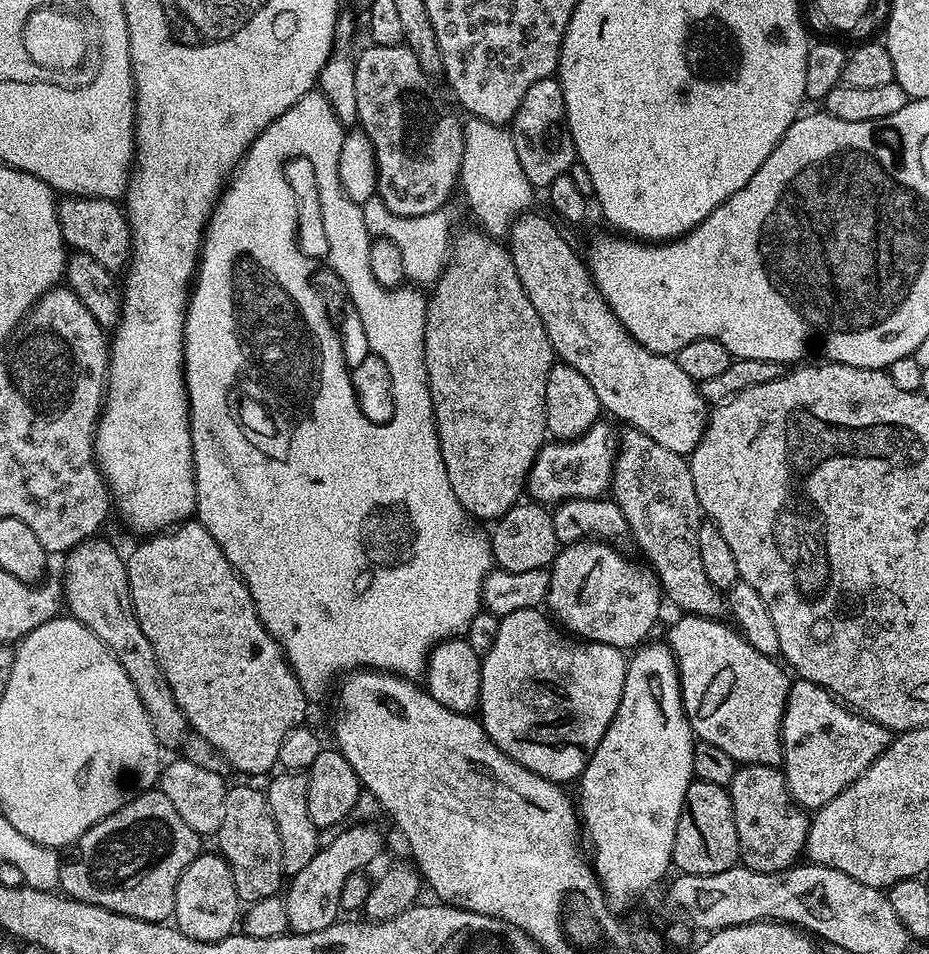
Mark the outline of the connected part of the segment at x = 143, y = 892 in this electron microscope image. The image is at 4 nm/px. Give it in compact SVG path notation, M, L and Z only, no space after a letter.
M145 790L123 804L118 811L104 820L99 820L82 838L71 845L70 851L60 861L60 888L63 895L81 900L87 904L97 904L111 912L117 912L130 918L149 920L155 924L167 921L174 913L174 898L178 878L182 878L182 870L194 862L194 858L202 851L202 837L199 832L190 830L182 818L178 818L178 810L159 790Z

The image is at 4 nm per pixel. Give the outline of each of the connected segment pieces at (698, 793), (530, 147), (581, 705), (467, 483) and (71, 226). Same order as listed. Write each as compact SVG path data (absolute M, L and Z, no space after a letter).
M693 779L686 790L682 814L674 834L673 865L677 869L680 867L683 875L705 876L722 874L722 870L737 867L739 859L738 830L734 826L734 810L728 789L714 786L714 782Z
M547 76L526 90L526 98L522 98L522 106L518 106L514 114L510 131L514 138L514 150L518 150L518 162L522 162L522 170L526 170L526 178L533 189L547 189L554 178L571 173L572 165L577 163L559 79Z
M540 608L514 610L514 614L501 616L499 617L499 621L500 625L498 626L497 637L494 639L494 644L490 647L489 652L482 656L480 666L480 707L478 709L480 725L484 727L484 733L487 734L507 756L514 758L514 762L526 766L526 770L530 770L542 778L554 781L555 784L561 786L567 785L567 780L575 781L584 773L584 767L587 766L588 760L594 754L598 742L602 742L602 734L606 734L606 730L618 710L618 702L622 698L622 690L626 682L626 674L628 673L628 660L621 649L610 646L609 644L577 642L568 634L560 636L561 629L557 627Z
M483 230L475 231L464 232L457 240L455 237L450 248L448 263L444 266L444 273L436 279L435 284L431 287L430 295L427 297L428 309L424 319L424 361L430 386L430 398L436 411L436 433L440 439L442 462L446 462L446 474L450 474L450 486L454 486L454 498L458 498L458 502L464 507L469 517L475 518L477 521L495 522L525 495L528 475L532 469L534 458L546 443L544 427L546 422L544 413L546 410L546 378L550 378L554 353L550 338L546 334L546 326L542 326L542 318L538 318L538 310L534 310L534 306L530 306L530 298L526 298L526 290L522 290L518 270L514 270L514 262L507 247L497 237L490 236Z
M87 196L64 198L57 203L56 213L64 243L72 252L90 254L90 258L114 274L123 273L127 269L132 255L132 232L128 229L125 209L119 203Z

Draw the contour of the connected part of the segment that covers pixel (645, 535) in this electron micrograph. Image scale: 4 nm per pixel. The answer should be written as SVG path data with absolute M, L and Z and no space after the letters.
M625 427L623 431L618 436L616 465L612 471L610 492L628 522L631 537L636 538L637 546L648 555L647 563L655 572L663 595L667 599L669 596L681 608L681 613L719 617L720 611L725 611L726 600L721 589L715 588L710 578L706 578L702 557L698 555L698 530L702 523L702 513L698 494L694 490L691 463L685 457L674 454L674 450L666 450L666 446L654 442L654 438L642 434L636 428Z

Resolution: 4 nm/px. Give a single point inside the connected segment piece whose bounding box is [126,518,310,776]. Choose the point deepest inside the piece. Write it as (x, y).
(230, 676)

